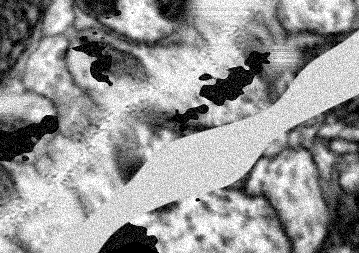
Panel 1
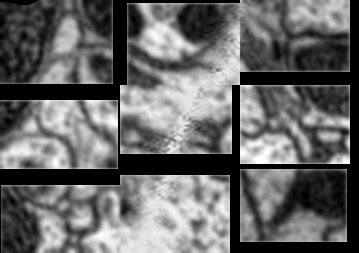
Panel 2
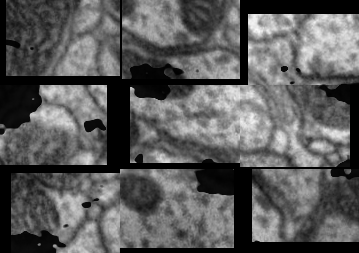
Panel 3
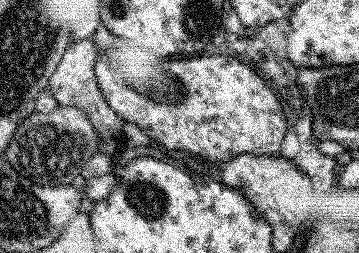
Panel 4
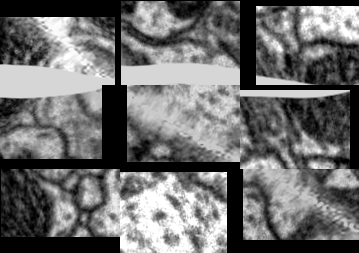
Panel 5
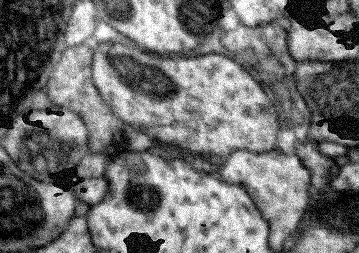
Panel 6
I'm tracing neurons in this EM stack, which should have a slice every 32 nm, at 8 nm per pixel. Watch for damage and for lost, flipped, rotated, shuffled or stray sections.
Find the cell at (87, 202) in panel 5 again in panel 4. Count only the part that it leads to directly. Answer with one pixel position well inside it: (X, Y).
(99, 188)

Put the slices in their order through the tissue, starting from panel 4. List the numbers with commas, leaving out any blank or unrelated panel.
4, 3, 6, 1, 2, 5

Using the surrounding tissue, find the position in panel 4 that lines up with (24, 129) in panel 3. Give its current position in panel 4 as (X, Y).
(37, 133)

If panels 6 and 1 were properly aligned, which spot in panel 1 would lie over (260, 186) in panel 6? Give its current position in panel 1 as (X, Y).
(280, 196)

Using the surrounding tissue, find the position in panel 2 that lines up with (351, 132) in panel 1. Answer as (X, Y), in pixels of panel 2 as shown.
(335, 121)

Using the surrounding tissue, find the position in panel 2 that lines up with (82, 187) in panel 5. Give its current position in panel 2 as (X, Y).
(70, 212)

